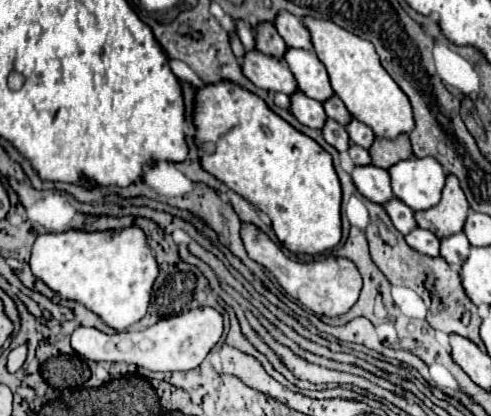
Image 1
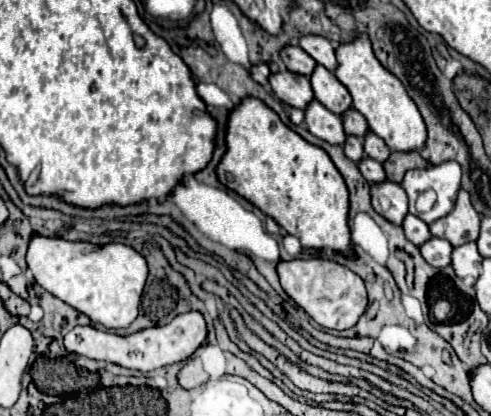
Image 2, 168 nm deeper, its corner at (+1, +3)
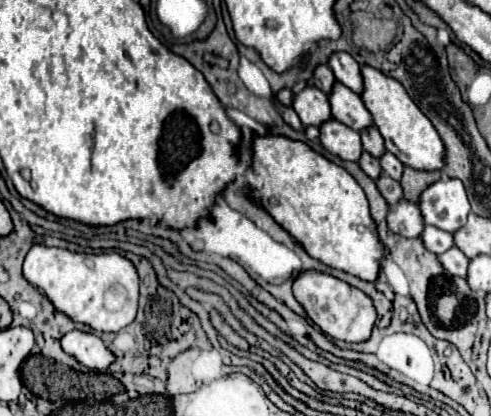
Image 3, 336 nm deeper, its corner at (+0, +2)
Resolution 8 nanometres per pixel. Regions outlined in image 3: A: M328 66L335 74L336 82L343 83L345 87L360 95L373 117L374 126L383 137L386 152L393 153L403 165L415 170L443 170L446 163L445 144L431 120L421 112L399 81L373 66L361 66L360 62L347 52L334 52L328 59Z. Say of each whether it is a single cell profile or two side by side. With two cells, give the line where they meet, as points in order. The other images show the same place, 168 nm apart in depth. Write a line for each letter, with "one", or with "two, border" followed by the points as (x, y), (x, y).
A: two, border (362, 66), (360, 68), (360, 75), (362, 77), (363, 89), (360, 95)

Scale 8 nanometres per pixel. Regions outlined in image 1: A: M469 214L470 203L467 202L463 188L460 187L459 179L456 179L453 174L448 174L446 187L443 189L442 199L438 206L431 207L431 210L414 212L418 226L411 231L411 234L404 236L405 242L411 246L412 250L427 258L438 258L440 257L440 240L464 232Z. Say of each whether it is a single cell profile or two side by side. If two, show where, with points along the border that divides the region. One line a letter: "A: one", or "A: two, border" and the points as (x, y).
A: two, border (418, 226), (426, 228), (439, 240)

